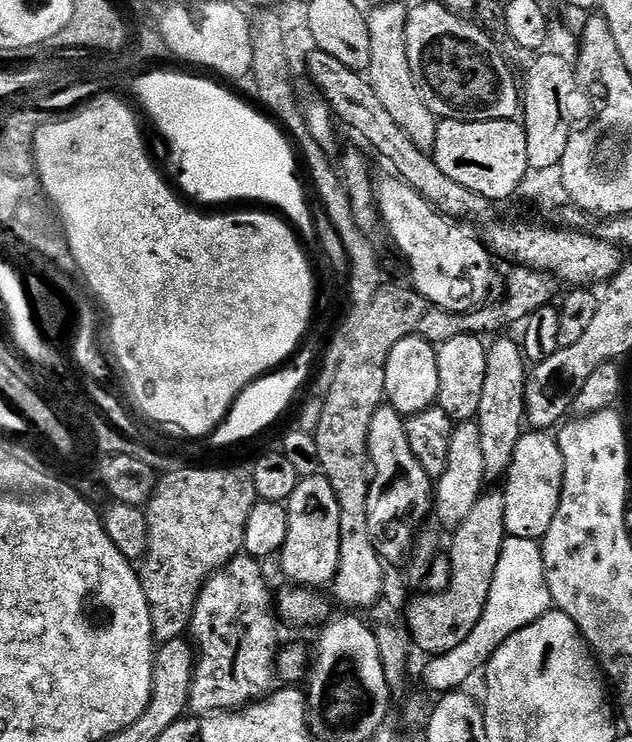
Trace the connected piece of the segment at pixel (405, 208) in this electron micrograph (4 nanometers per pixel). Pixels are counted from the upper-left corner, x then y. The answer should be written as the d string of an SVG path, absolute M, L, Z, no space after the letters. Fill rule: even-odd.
M391 179L384 180L381 184L379 181L375 185L374 200L378 205L382 228L384 224L389 238L396 243L397 250L404 255L404 260L412 271L411 287L443 312L463 314L485 307L490 300L488 295L492 292L492 279L496 276L492 269L493 253L478 236L472 236L468 229L471 227L442 215L404 180Z

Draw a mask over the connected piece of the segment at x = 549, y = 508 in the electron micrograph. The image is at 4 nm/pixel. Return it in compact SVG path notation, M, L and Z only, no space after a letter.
M528 430L514 448L514 458L508 467L508 475L502 484L506 502L506 530L514 538L530 538L543 541L550 522L560 505L564 459L559 439L544 430Z

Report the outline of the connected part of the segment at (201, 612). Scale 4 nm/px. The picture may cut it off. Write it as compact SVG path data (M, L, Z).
M241 554L226 566L213 572L204 581L196 605L192 611L192 621L188 623L190 643L194 649L194 671L192 689L188 695L188 708L195 715L207 716L218 712L230 712L247 708L248 705L263 700L273 691L274 669L276 666L276 624L278 616L274 611L274 592L268 589L268 580L260 569L257 557Z

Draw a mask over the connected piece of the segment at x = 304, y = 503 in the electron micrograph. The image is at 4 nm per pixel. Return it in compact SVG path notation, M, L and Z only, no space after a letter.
M322 474L301 479L300 485L286 502L288 525L286 542L278 554L280 568L291 583L313 590L331 585L340 561L340 507L334 486Z

